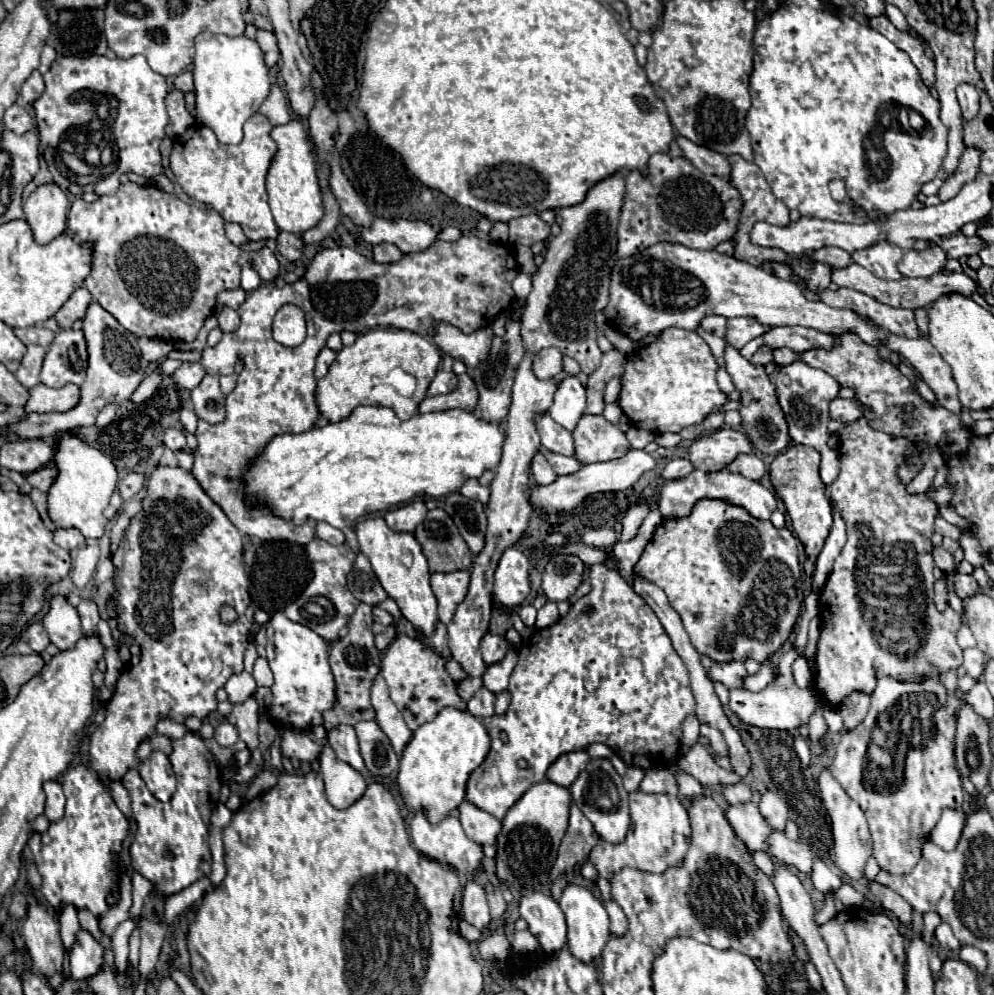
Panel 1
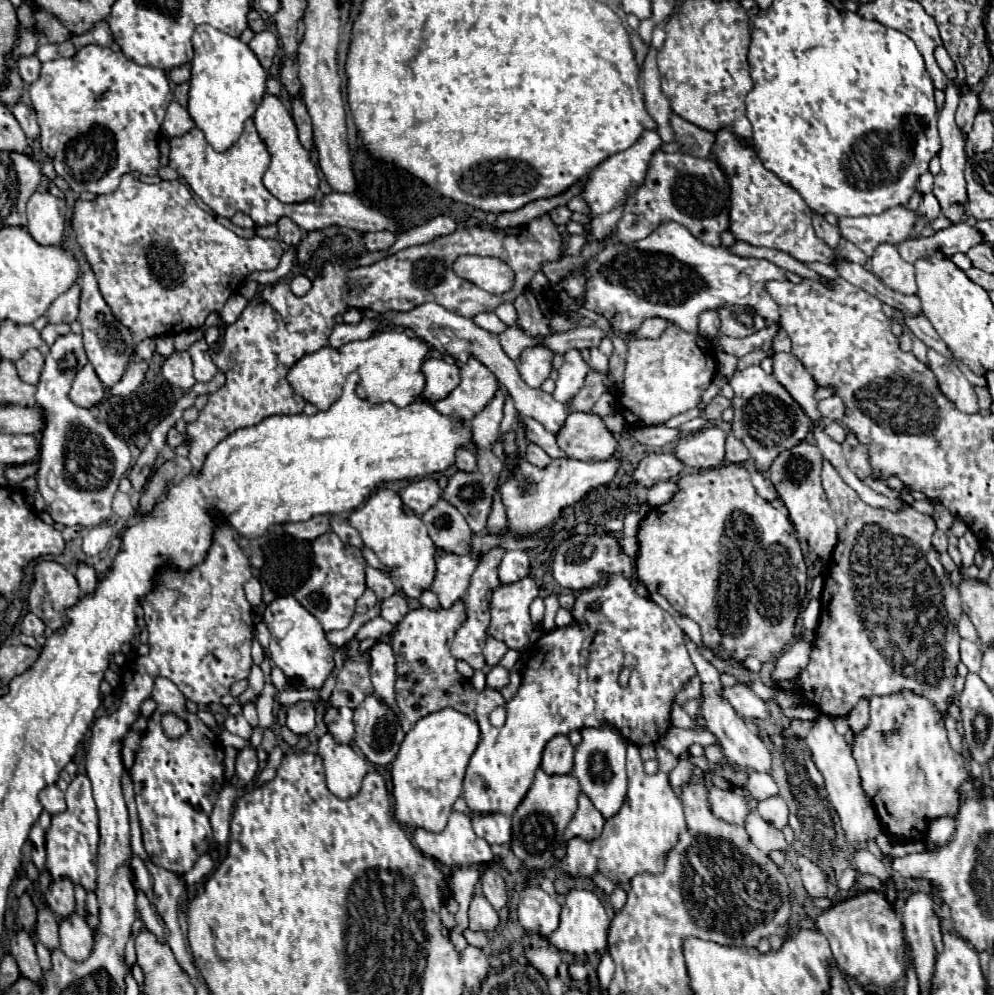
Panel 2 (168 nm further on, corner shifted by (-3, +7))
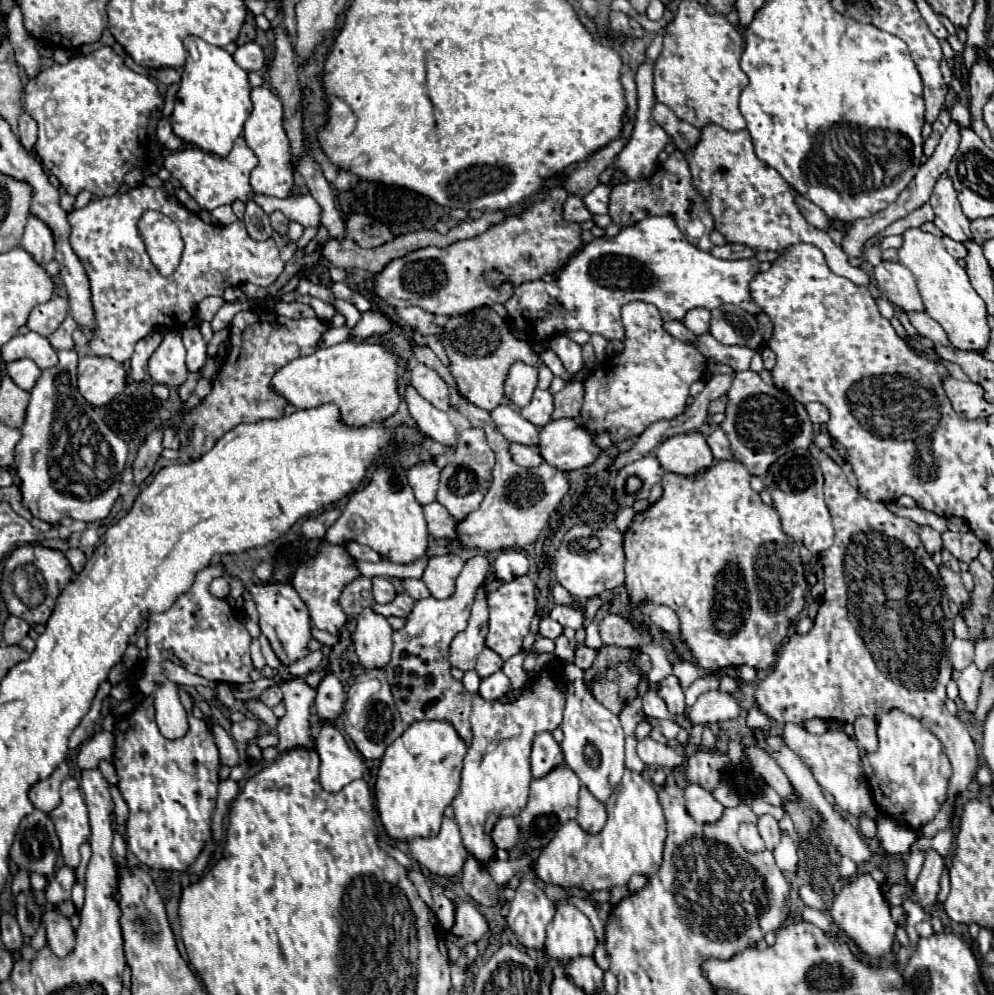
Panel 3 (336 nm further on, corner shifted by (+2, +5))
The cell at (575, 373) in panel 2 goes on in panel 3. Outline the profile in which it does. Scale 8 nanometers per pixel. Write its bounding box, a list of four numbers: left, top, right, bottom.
[549,334,583,374]

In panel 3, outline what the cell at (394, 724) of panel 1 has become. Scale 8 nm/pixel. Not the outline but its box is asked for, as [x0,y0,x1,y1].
[353,608,393,670]

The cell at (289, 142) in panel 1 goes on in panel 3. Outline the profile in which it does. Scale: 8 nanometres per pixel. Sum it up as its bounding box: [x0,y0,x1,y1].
[243,86,293,198]

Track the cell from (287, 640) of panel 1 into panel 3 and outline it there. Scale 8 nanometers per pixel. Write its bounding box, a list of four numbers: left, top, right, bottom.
[249,584,311,664]

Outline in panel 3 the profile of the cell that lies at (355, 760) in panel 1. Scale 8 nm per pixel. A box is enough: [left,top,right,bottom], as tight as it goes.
[315,674,345,720]

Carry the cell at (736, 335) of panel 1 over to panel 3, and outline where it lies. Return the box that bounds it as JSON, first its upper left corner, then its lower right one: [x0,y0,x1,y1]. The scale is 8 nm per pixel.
[709,304,763,350]

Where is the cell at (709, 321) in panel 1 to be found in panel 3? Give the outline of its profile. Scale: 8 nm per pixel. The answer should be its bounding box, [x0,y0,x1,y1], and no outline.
[683,308,711,336]

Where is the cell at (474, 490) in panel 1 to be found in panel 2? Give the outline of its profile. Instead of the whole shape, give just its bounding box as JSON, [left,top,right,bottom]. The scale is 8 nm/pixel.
[456,448,478,474]

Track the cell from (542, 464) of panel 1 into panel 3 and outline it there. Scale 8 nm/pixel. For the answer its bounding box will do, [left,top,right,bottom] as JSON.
[509,444,543,468]

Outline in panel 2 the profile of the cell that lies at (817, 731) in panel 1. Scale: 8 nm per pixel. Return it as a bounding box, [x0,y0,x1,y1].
[804,714,882,850]

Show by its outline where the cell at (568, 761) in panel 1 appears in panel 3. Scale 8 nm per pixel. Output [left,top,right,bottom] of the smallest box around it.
[531,732,563,778]

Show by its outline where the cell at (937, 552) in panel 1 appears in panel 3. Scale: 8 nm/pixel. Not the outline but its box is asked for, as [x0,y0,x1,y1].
[919,526,941,554]

